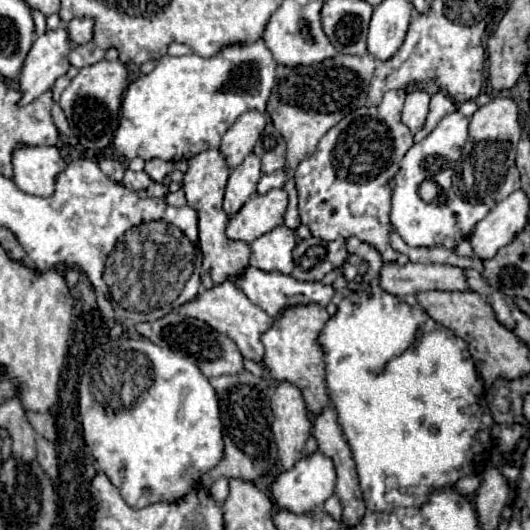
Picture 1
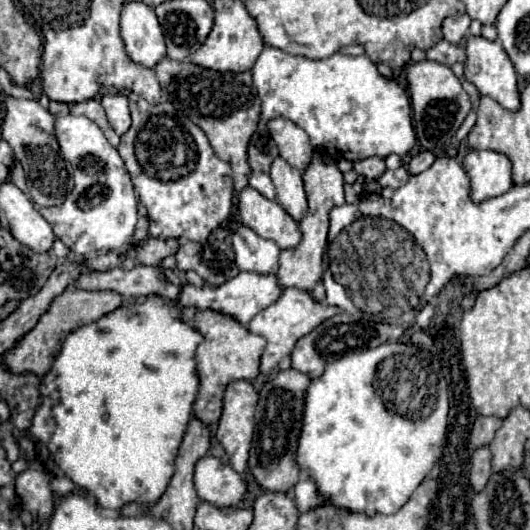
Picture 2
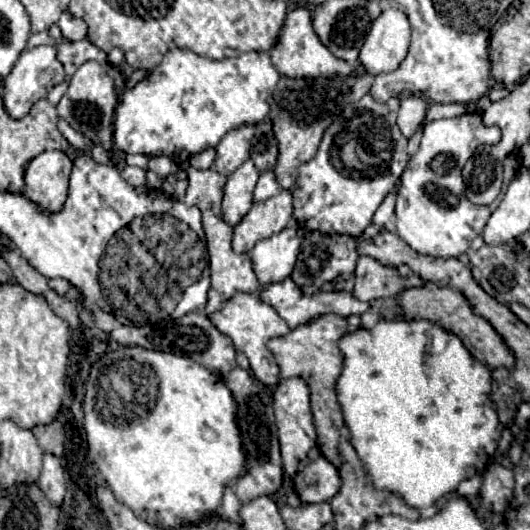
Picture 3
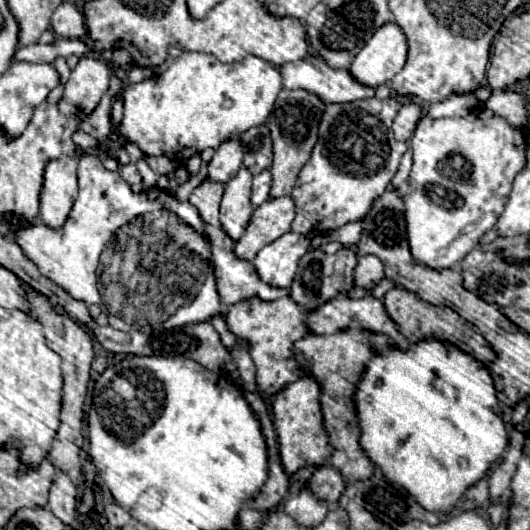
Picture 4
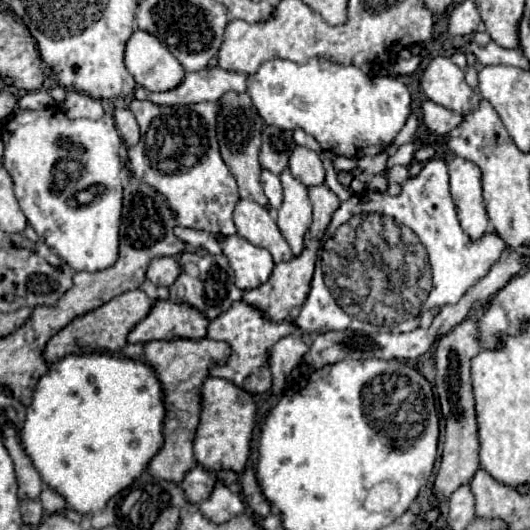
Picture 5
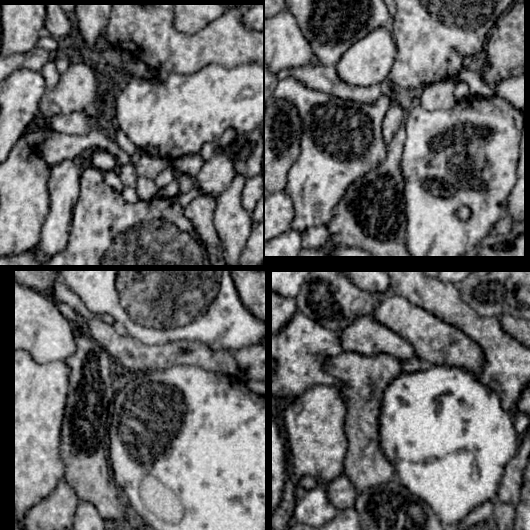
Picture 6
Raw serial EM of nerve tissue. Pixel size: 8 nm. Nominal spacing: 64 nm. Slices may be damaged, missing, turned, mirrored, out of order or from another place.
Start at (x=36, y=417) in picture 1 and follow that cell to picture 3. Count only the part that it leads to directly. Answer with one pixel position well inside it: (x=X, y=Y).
(x=52, y=439)

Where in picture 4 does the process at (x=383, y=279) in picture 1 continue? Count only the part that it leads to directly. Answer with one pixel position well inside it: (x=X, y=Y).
(x=370, y=269)

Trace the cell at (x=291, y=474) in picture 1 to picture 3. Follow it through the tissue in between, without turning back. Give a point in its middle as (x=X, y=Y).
(x=319, y=482)

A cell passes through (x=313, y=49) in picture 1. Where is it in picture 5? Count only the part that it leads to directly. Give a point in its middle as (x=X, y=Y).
(x=211, y=83)

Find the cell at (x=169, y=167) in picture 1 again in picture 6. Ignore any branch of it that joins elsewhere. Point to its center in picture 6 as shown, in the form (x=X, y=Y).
(x=150, y=166)

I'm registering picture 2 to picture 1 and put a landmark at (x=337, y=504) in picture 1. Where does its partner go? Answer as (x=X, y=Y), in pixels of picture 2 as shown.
(x=192, y=504)

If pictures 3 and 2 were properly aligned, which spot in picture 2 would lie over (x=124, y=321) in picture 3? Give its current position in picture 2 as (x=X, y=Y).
(x=405, y=321)

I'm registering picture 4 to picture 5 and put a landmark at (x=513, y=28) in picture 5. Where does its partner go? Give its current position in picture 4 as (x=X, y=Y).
(x=16, y=28)

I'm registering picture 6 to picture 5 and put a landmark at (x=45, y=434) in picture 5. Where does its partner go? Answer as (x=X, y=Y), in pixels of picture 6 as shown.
(x=490, y=441)

